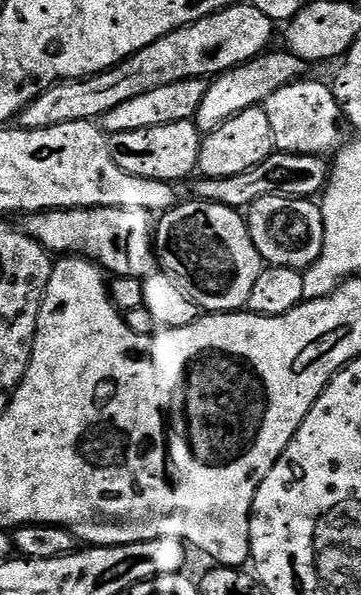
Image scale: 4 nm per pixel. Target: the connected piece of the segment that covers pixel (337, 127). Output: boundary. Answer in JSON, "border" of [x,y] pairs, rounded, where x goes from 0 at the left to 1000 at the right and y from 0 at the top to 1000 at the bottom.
{"border":[[[845,129],[784,151],[748,168],[753,215],[778,255],[906,262],[953,245],[956,202],[947,198],[947,173],[898,139]]]}

